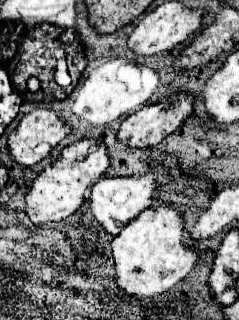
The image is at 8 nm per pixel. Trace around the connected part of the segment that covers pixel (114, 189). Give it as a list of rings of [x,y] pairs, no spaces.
[[[143,173],[137,177],[105,177],[97,181],[91,187],[91,213],[95,221],[109,233],[109,235],[119,235],[123,227],[127,227],[145,207],[151,205],[153,193],[155,193],[155,173]]]

